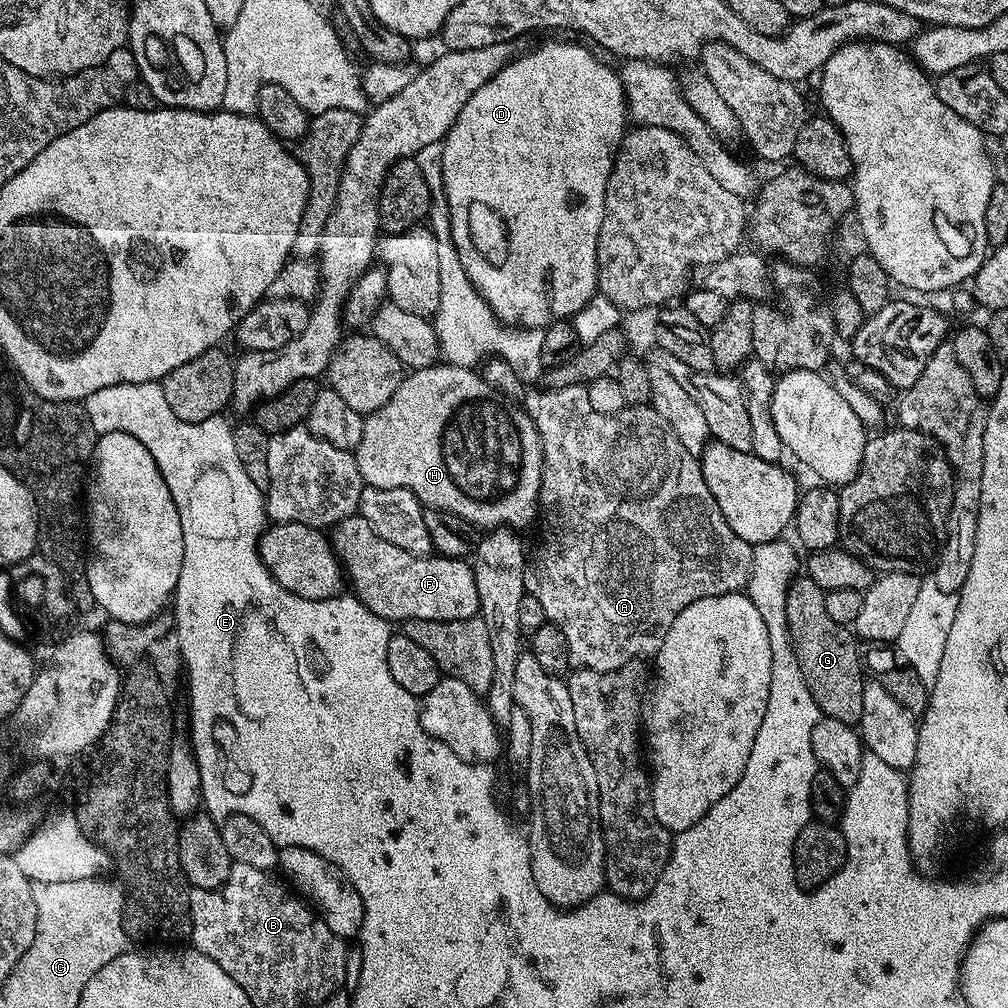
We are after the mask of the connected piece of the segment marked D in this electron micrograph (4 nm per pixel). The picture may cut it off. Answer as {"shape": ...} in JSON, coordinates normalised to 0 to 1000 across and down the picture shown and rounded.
{"shape":[[[544,40],[541,44],[526,49],[521,56],[513,55],[498,69],[494,69],[494,73],[490,73],[490,77],[482,81],[482,85],[470,89],[466,101],[458,105],[458,113],[454,113],[450,125],[438,140],[438,179],[446,208],[450,242],[458,256],[458,264],[462,264],[462,270],[466,272],[466,278],[498,321],[539,327],[553,317],[570,314],[593,290],[591,253],[593,232],[599,215],[599,193],[603,174],[607,172],[609,148],[619,138],[625,116],[614,70],[598,63],[590,56],[592,53],[586,47],[583,48],[578,48],[575,44],[559,44],[556,40]]]}

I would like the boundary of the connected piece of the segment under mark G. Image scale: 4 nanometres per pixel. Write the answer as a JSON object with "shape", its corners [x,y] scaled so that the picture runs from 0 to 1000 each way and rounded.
{"shape":[[[794,569],[782,580],[780,589],[780,617],[782,631],[786,634],[786,642],[792,653],[792,661],[798,670],[800,681],[813,700],[816,709],[831,712],[835,716],[848,719],[855,712],[855,685],[859,678],[859,670],[853,664],[853,647],[849,644],[851,635],[838,620],[827,617],[823,609],[819,609],[819,593],[817,584],[812,581],[801,569]]]}

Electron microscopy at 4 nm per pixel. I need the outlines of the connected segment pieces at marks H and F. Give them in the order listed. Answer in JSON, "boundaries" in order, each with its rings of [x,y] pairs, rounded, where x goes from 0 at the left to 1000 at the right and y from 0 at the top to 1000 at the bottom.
{"boundaries":[[[[434,359],[427,365],[414,365],[406,368],[397,378],[395,387],[391,387],[391,395],[387,395],[387,399],[383,399],[383,403],[361,413],[359,438],[355,438],[351,451],[362,481],[366,484],[402,484],[407,486],[417,495],[418,501],[425,503],[426,500],[429,506],[434,509],[447,508],[448,511],[456,513],[457,516],[467,521],[469,525],[489,526],[526,519],[531,512],[532,515],[534,512],[536,483],[540,469],[540,447],[532,426],[531,416],[525,410],[523,413],[512,401],[515,400],[505,399],[501,393],[494,391],[494,387],[490,387],[476,374],[475,368],[467,365],[456,365],[453,361]]],[[[356,510],[338,516],[331,528],[331,544],[347,576],[348,586],[379,614],[386,617],[464,615],[475,608],[474,577],[463,555],[439,550],[412,552],[395,546],[391,538],[375,531],[367,518]]]]}

